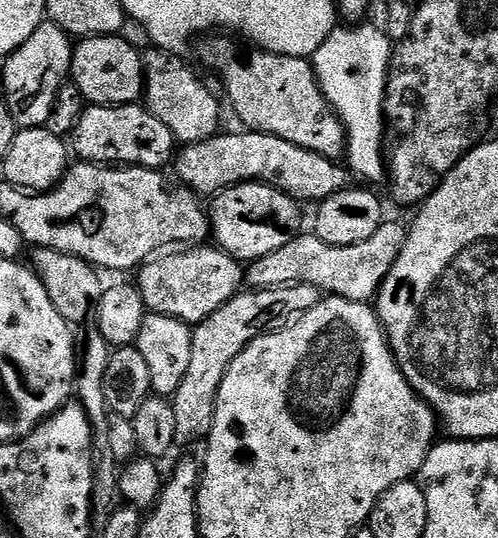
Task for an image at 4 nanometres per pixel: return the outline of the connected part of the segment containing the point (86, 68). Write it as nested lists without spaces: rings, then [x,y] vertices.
[[[115,35],[112,37],[83,37],[74,45],[74,58],[70,64],[70,77],[72,83],[76,87],[80,87],[83,97],[86,98],[90,105],[133,105],[143,96],[144,93],[144,57],[140,52],[137,53],[128,42],[125,41],[125,36]]]

